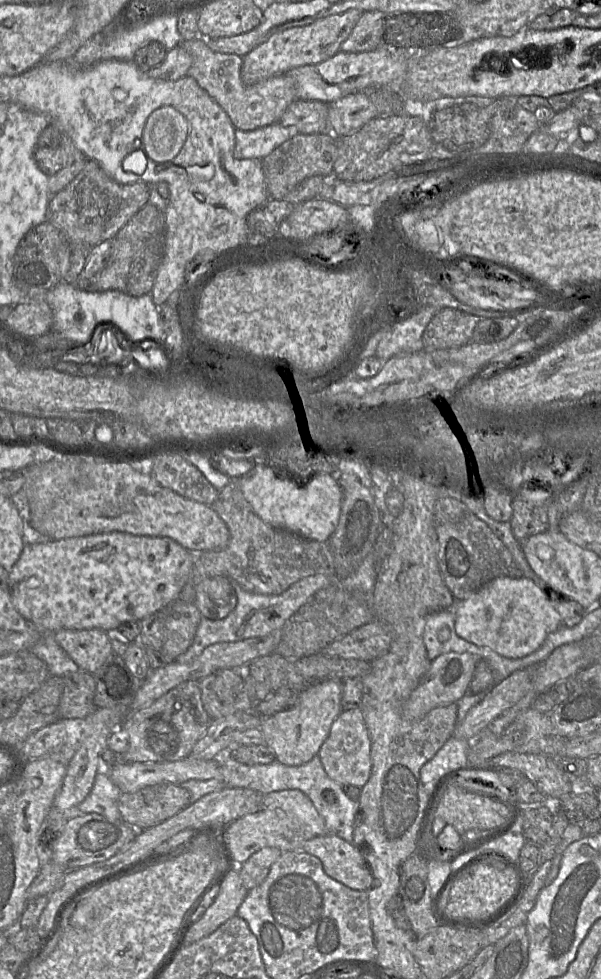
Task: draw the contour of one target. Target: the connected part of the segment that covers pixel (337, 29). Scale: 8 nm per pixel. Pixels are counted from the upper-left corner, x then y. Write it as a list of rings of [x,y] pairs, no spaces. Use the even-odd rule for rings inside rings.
[[[349,9],[344,13],[330,15],[305,26],[275,33],[243,57],[241,67],[243,82],[251,86],[272,76],[285,74],[293,68],[318,64],[329,59],[340,50],[341,44],[348,38],[362,14],[361,10]]]

